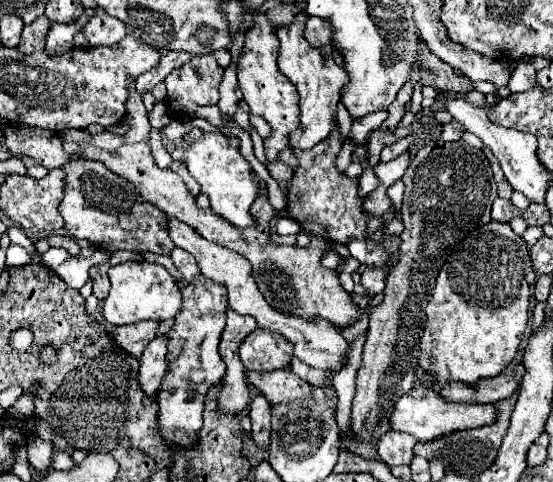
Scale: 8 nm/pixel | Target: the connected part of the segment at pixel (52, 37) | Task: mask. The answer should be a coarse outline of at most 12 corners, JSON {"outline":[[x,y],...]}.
{"outline":[[85,20],[51,24],[45,52],[61,56],[73,48]]}

